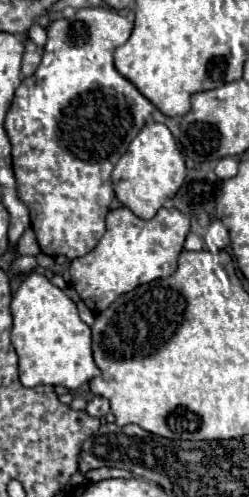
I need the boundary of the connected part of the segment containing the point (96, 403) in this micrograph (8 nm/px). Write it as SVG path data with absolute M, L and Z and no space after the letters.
M94 397L94 399L88 403L86 413L92 415L92 417L104 417L104 415L108 415L108 413L110 413L110 403L108 403L108 399L104 399L104 397Z

